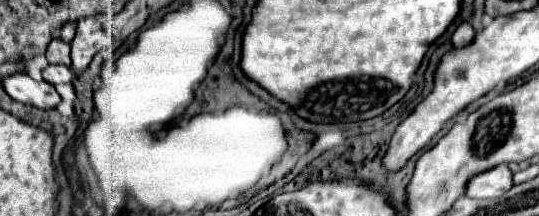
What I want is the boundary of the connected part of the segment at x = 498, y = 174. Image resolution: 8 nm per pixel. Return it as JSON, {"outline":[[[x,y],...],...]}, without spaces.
{"outline":[[[497,165],[489,171],[473,175],[465,187],[465,195],[473,199],[495,199],[513,187],[513,173],[507,165]]]}

